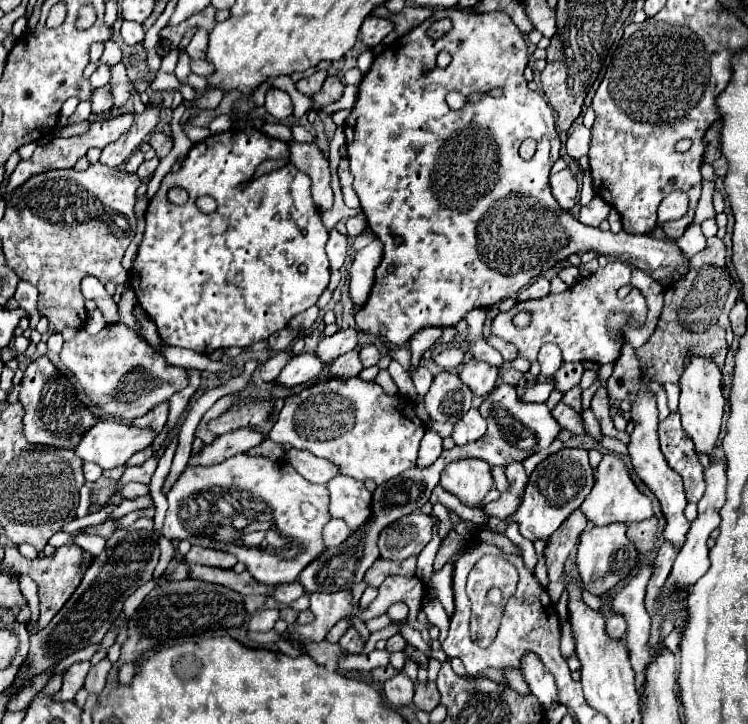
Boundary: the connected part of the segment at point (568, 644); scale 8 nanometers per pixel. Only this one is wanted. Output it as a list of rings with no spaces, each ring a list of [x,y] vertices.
[[[568,622],[562,624],[560,634],[562,634],[562,640],[560,640],[560,652],[562,652],[564,658],[568,658],[570,654],[574,654],[574,638],[570,636],[570,624],[568,624]]]

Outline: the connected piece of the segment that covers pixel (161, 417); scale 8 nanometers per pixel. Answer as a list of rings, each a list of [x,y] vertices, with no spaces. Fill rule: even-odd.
[[[162,402],[156,408],[152,408],[148,414],[144,414],[142,418],[132,420],[132,426],[142,428],[142,430],[152,430],[152,432],[160,434],[164,424],[166,424],[166,418],[168,418],[168,402]]]

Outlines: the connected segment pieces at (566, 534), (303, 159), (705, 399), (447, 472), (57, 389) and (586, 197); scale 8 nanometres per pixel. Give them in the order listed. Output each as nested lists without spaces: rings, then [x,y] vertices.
[[[578,508],[550,536],[550,544],[546,548],[546,566],[548,566],[548,578],[550,578],[548,594],[554,602],[558,602],[558,598],[564,592],[564,588],[562,588],[564,564],[566,564],[570,552],[574,550],[574,546],[578,542],[578,536],[586,528],[586,522],[588,522],[586,516]]]
[[[290,140],[290,162],[306,172],[312,180],[312,198],[320,212],[332,208],[332,188],[330,188],[330,166],[328,158],[322,154],[316,142]]]
[[[692,356],[690,364],[684,368],[684,374],[680,378],[680,416],[682,416],[684,432],[696,444],[696,452],[708,456],[714,454],[722,416],[724,416],[724,406],[726,406],[726,398],[722,392],[722,372],[716,368],[714,362]]]
[[[478,458],[452,462],[444,468],[440,486],[450,494],[458,496],[464,506],[478,508],[494,486],[490,464]]]
[[[40,356],[28,364],[24,370],[24,378],[20,382],[20,404],[24,406],[24,436],[32,444],[48,444],[48,446],[64,446],[74,448],[74,440],[86,432],[86,428],[94,422],[98,422],[96,416],[92,416],[74,394],[72,382],[66,378],[66,374],[58,372],[54,364]]]
[[[587,170],[584,172],[582,178],[582,189],[580,191],[580,203],[582,206],[586,206],[596,195],[596,189],[593,185],[593,180],[590,175],[590,171]]]

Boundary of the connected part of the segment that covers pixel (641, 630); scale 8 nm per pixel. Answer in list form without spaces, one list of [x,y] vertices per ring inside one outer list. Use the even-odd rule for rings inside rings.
[[[642,564],[624,588],[608,594],[608,600],[612,602],[614,610],[620,612],[628,622],[626,648],[630,652],[630,662],[636,672],[636,688],[640,694],[642,694],[642,672],[652,656],[648,648],[650,616],[644,608],[644,590],[650,580],[650,574],[652,574],[652,568]]]

